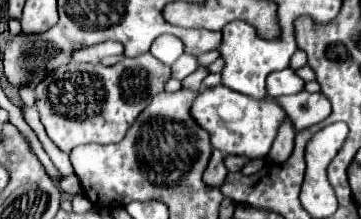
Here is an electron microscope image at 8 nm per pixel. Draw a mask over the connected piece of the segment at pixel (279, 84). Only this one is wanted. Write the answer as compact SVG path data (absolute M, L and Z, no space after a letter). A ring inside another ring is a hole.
M283 69L283 71L275 71L273 75L269 75L267 79L267 95L269 97L279 97L279 95L293 95L303 91L305 81L301 77L297 77L297 73L293 69Z

